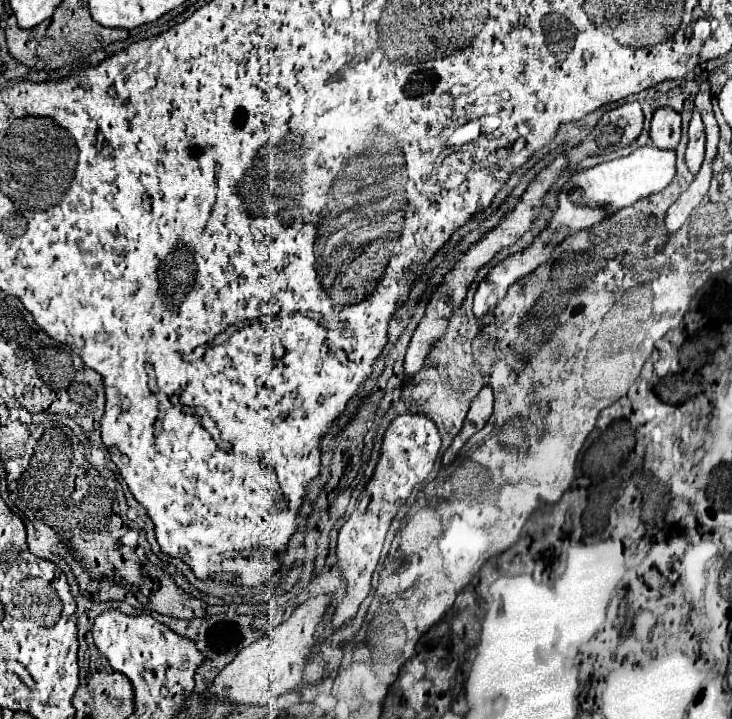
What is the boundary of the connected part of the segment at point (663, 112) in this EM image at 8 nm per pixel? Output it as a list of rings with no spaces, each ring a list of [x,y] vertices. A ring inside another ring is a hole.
[[[659,108],[651,120],[651,140],[659,148],[677,148],[681,140],[681,114],[673,108]]]

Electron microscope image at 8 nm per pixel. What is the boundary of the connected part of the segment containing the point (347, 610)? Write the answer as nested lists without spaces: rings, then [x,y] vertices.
[[[415,414],[415,416],[399,416],[391,422],[391,426],[385,432],[383,446],[381,446],[381,458],[375,468],[375,474],[371,482],[367,484],[367,494],[371,496],[367,510],[355,510],[351,518],[343,524],[339,532],[339,546],[337,546],[337,558],[339,558],[339,568],[343,574],[347,574],[347,596],[343,602],[339,602],[333,622],[327,626],[325,636],[335,628],[341,626],[343,622],[351,620],[359,608],[359,604],[367,598],[371,590],[371,578],[373,572],[379,564],[379,554],[385,542],[385,534],[399,512],[399,508],[407,502],[411,490],[423,482],[429,472],[435,466],[435,460],[439,456],[441,448],[441,438],[437,432],[435,422],[427,418],[425,414]]]

